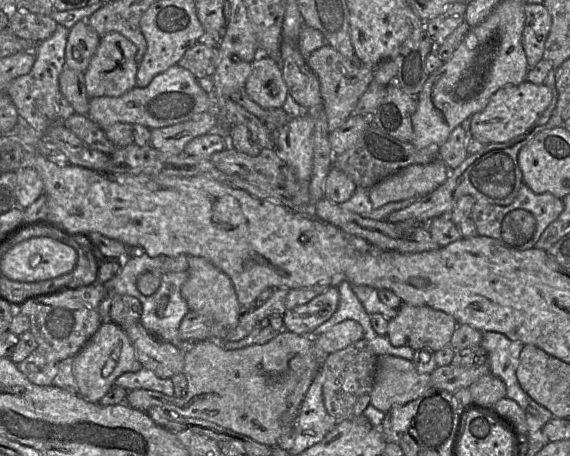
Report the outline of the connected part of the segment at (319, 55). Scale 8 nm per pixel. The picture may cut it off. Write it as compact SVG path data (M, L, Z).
M330 45L314 50L306 59L306 62L319 79L328 129L329 132L332 132L353 114L360 97L374 80L375 67L364 64L360 67L355 66L350 59Z

